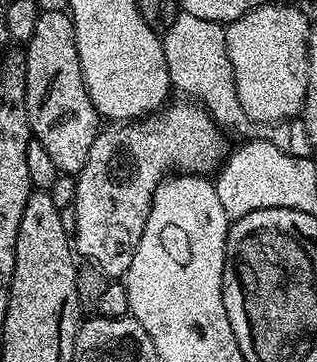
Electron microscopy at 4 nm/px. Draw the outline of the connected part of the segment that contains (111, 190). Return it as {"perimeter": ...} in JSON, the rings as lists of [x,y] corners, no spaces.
{"perimeter":[[[172,101],[154,116],[111,124],[108,130],[107,127],[100,129],[93,140],[93,148],[89,148],[85,168],[81,168],[75,178],[73,205],[77,226],[73,246],[80,259],[98,266],[108,279],[119,280],[126,275],[131,251],[141,240],[153,198],[164,177],[174,174],[211,176],[228,157],[224,131],[209,111],[197,101],[181,101]]]}

